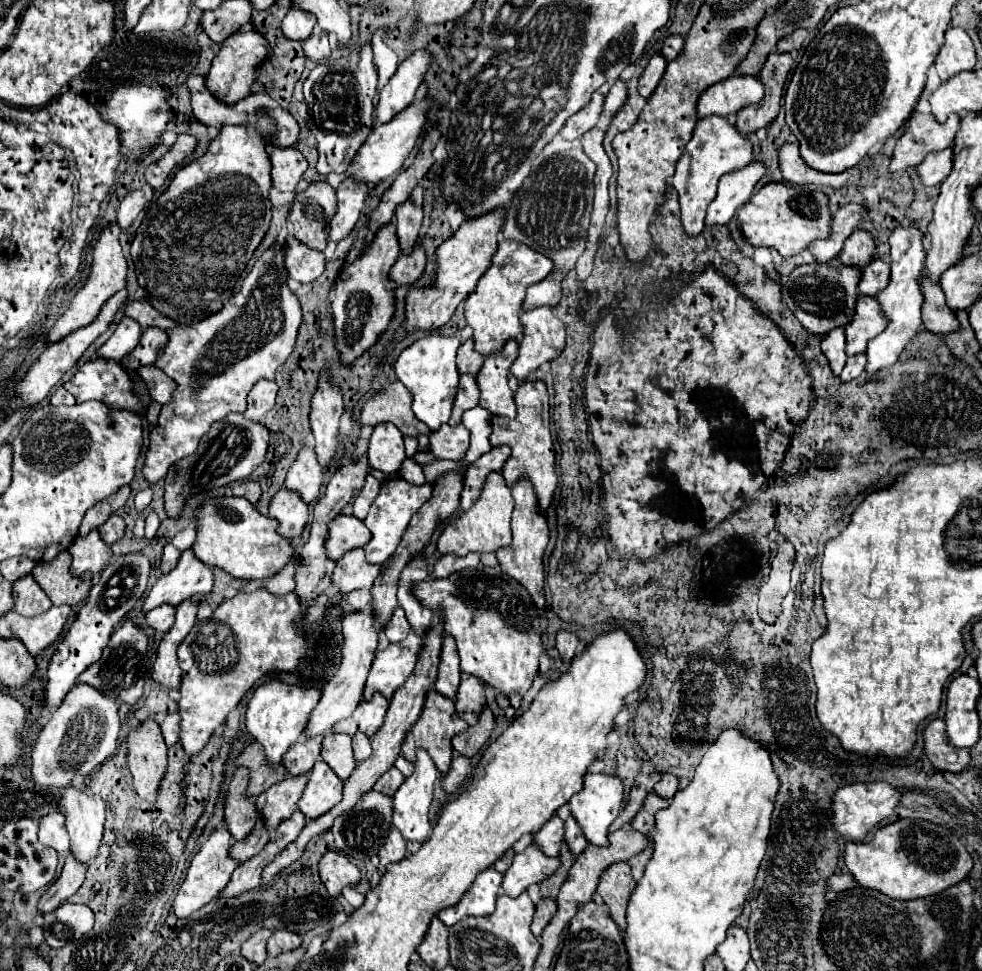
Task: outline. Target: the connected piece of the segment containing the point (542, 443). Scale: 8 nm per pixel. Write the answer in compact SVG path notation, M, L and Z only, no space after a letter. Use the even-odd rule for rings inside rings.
M541 380L519 384L515 394L517 404L517 418L499 418L493 416L493 432L491 432L491 446L507 444L511 448L511 456L503 466L503 478L509 486L515 484L517 478L529 478L537 496L537 508L541 514L553 504L553 496L557 490L557 472L555 472L555 448L551 440L551 418L549 418L549 392Z

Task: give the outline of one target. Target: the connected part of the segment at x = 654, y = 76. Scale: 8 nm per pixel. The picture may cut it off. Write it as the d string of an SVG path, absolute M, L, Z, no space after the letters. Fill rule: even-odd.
M657 52L657 54L649 60L645 72L643 72L641 78L639 78L639 94L641 94L641 96L649 98L649 96L655 92L657 84L661 82L661 78L663 78L663 74L665 74L665 68L667 68L667 60Z

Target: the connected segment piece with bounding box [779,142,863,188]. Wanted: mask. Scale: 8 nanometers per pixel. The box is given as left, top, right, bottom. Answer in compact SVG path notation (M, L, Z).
M785 144L779 150L779 166L783 172L785 182L801 186L801 184L815 184L815 186L829 186L829 188L843 188L851 184L851 176L863 168L861 164L851 168L851 172L845 174L829 174L829 172L817 172L813 168L809 168L799 154L799 144Z

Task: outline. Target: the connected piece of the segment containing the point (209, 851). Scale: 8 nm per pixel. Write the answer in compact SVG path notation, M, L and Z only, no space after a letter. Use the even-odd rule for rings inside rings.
M219 828L215 830L209 840L201 846L201 850L195 854L195 858L191 860L189 864L189 870L187 870L187 876L185 876L185 882L181 884L177 896L175 896L175 902L173 902L173 910L179 918L187 918L191 916L193 912L201 910L203 906L207 906L211 900L215 900L219 896L219 892L225 890L225 884L229 884L229 876L233 876L235 868L239 866L237 860L233 860L229 856L231 848L233 848L235 840L233 836L229 836L229 830L227 828Z

